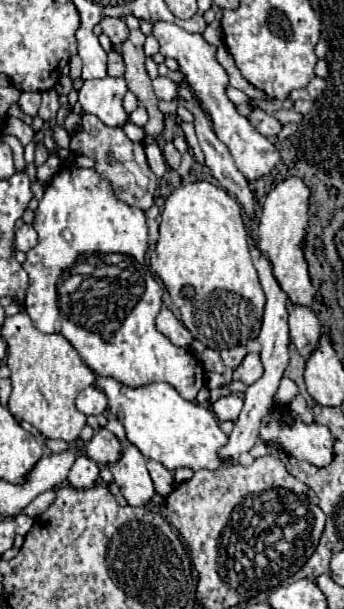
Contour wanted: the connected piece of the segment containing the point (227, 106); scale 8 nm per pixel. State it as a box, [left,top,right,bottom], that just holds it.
[153,22,279,180]

